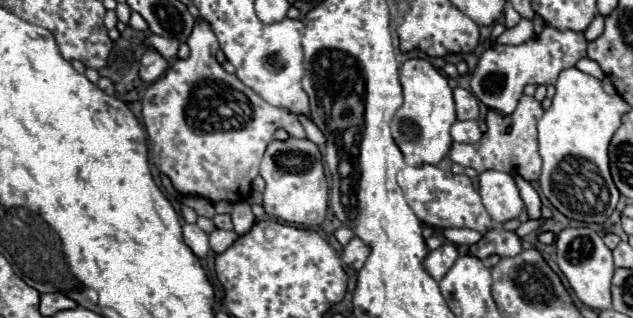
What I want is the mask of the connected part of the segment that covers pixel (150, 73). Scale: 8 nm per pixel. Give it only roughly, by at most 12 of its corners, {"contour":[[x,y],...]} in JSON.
{"contour":[[148,48],[142,56],[140,78],[154,82],[166,72],[168,60]]}

